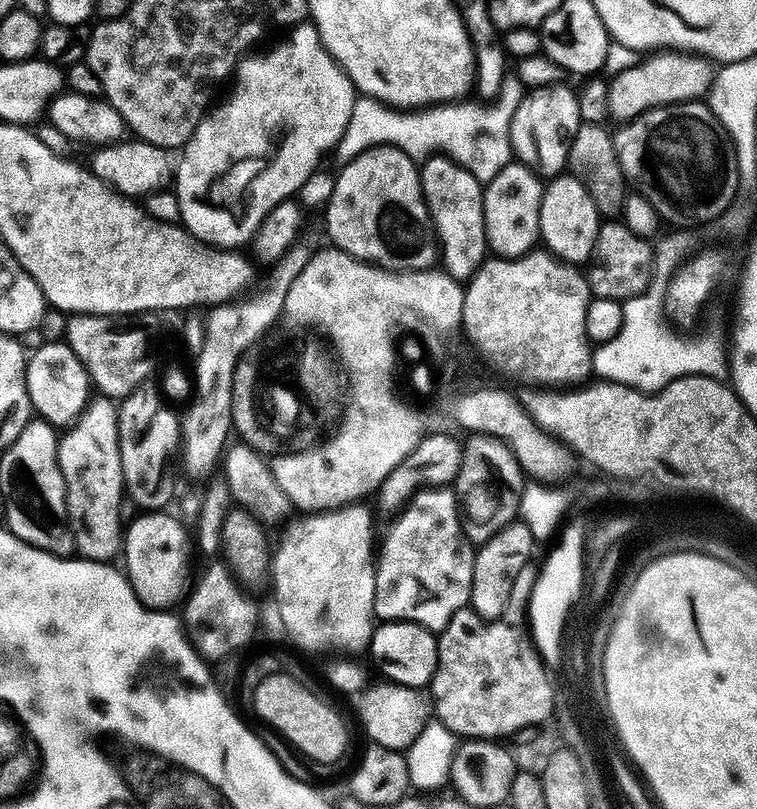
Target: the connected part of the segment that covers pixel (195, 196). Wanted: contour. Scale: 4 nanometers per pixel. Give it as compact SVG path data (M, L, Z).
M311 22L297 24L296 27L291 29L291 31L289 31L285 36L288 37L286 37L285 40L281 42L281 44L274 45L273 48L269 50L269 52L264 52L261 54L261 56L252 56L256 54L245 55L243 59L241 59L239 63L237 63L234 73L234 79L231 81L231 84L233 83L232 93L229 94L228 100L222 101L220 105L218 105L219 103L217 103L215 107L211 109L211 111L209 111L207 114L205 114L205 116L202 117L202 119L200 119L200 121L198 122L198 126L194 130L194 134L190 137L190 139L188 139L187 144L184 145L182 151L179 153L179 156L181 155L180 161L178 161L177 164L175 161L174 184L176 180L176 185L174 185L174 191L176 197L178 198L178 210L180 211L179 223L186 229L186 231L189 232L191 236L193 236L193 238L195 238L195 240L199 240L200 243L208 245L209 248L220 248L223 250L243 249L245 247L243 244L246 243L247 245L249 241L253 239L254 235L258 232L259 227L262 226L262 222L266 218L266 216L270 214L270 212L274 210L274 208L278 206L279 203L282 203L284 200L293 199L293 197L295 197L297 193L299 193L302 182L306 182L306 178L310 178L310 174L317 171L317 169L321 167L320 159L322 159L323 156L327 154L327 152L329 155L329 153L331 153L333 149L335 149L336 143L340 141L340 139L342 138L342 134L346 130L346 122L350 122L350 110L354 110L354 102L358 98L356 87L353 86L352 79L349 78L345 74L345 72L342 71L342 69L340 69L340 64L338 63L338 61L336 61L335 58L333 58L333 56L324 49L324 43L322 42L322 38L318 34L318 30L316 29L315 24Z

